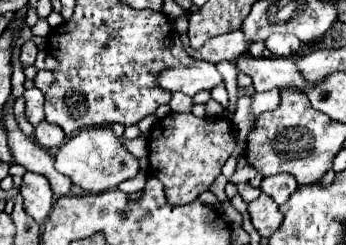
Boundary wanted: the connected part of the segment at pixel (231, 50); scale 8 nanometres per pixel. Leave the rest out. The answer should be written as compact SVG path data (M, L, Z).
M240 29L230 31L220 37L212 37L210 41L204 43L200 49L186 49L186 53L192 59L202 59L208 63L218 63L218 61L234 61L238 55L248 51L250 43L244 43L244 35L240 35Z

